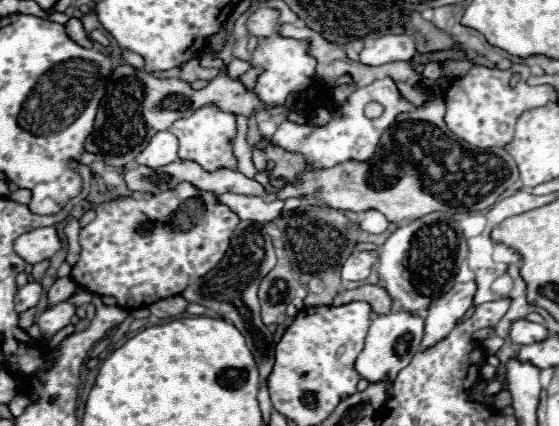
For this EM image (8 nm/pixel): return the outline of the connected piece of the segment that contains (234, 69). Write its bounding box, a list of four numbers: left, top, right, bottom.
[226,58,252,80]

